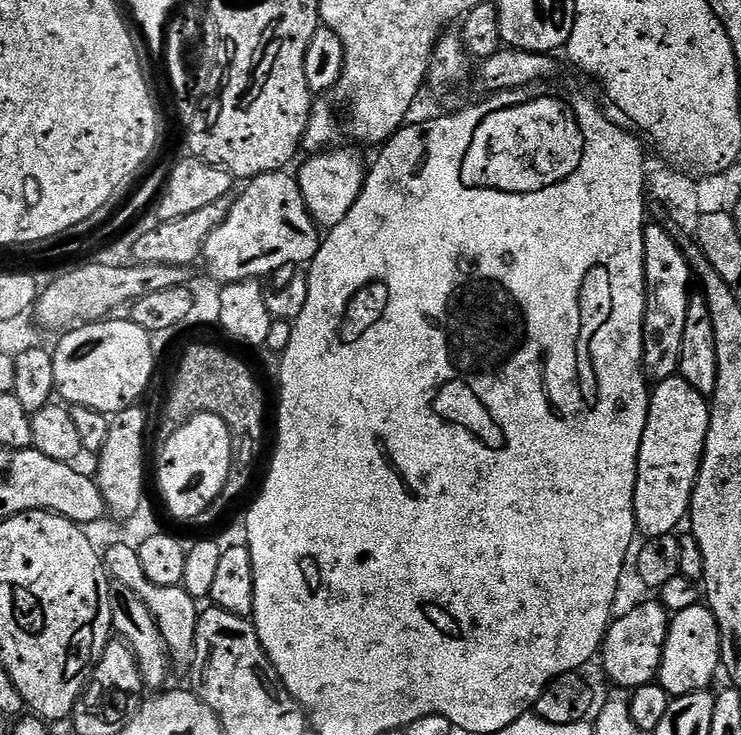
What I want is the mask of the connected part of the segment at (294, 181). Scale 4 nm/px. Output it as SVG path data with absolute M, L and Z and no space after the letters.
M287 171L271 172L255 176L243 185L244 193L233 199L230 214L218 230L210 234L204 243L202 264L208 267L208 272L217 280L217 285L233 284L243 280L260 280L271 272L280 272L291 264L307 265L316 256L322 239L318 225L304 205L300 196L300 181L295 175L288 176Z

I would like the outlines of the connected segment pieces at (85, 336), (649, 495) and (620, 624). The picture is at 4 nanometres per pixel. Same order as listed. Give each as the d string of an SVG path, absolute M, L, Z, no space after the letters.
M105 318L65 331L51 349L54 358L55 395L65 405L77 404L95 412L115 414L133 407L148 388L156 368L153 337L130 318Z
M678 374L659 381L651 389L634 486L634 514L641 537L670 536L683 520L685 523L711 417L709 401Z
M652 598L645 604L636 604L625 616L617 615L608 625L608 633L604 635L602 651L599 653L599 663L604 663L604 672L613 680L615 687L620 690L635 690L653 683L660 675L660 663L664 653L664 643L668 637L670 613L659 599Z

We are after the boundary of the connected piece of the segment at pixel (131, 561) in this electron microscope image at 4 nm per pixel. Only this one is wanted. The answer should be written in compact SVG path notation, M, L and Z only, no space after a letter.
M112 544L108 549L103 549L102 559L109 577L115 583L134 590L134 594L138 594L138 598L142 598L142 602L148 607L150 614L156 620L156 626L160 631L165 649L173 657L191 657L196 646L196 627L200 621L198 602L195 598L183 586L158 586L152 584L146 578L146 572L142 570L139 551L133 545L131 548L128 544Z

